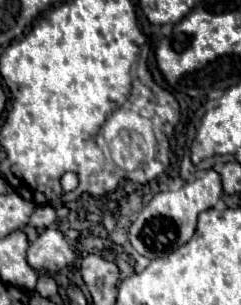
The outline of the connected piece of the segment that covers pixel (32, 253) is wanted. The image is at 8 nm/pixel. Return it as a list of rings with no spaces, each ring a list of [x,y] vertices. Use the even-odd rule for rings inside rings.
[[[47,228],[37,236],[35,242],[31,242],[27,250],[27,264],[35,270],[57,274],[63,268],[67,268],[75,260],[77,252],[69,246],[65,236],[57,228]]]

